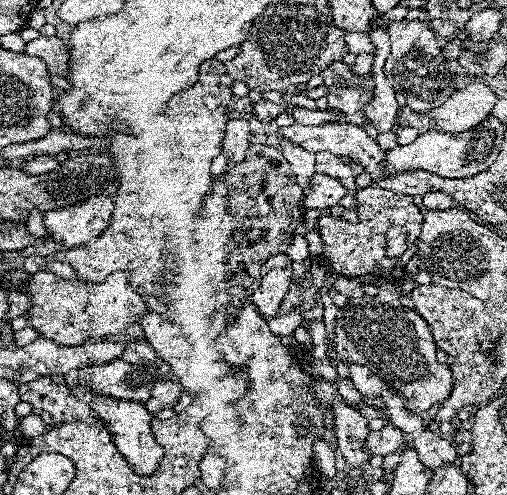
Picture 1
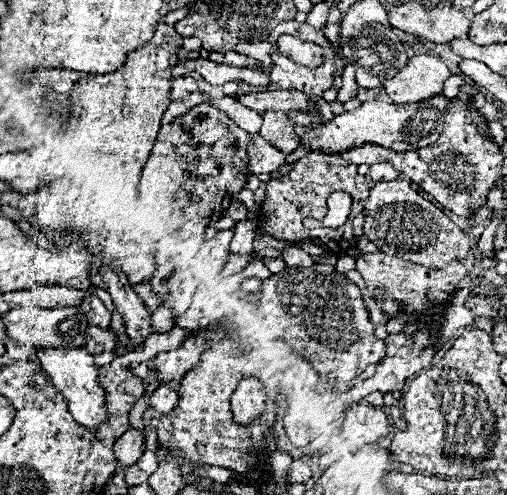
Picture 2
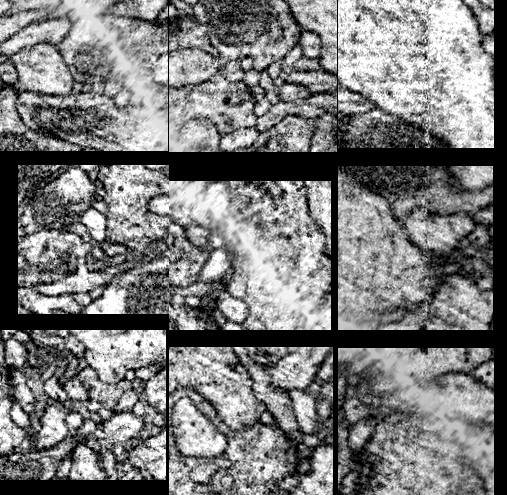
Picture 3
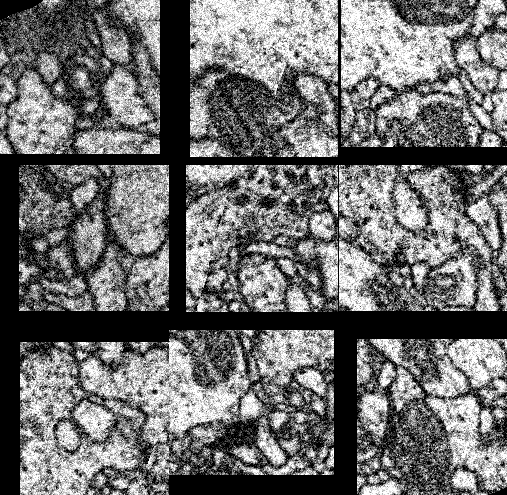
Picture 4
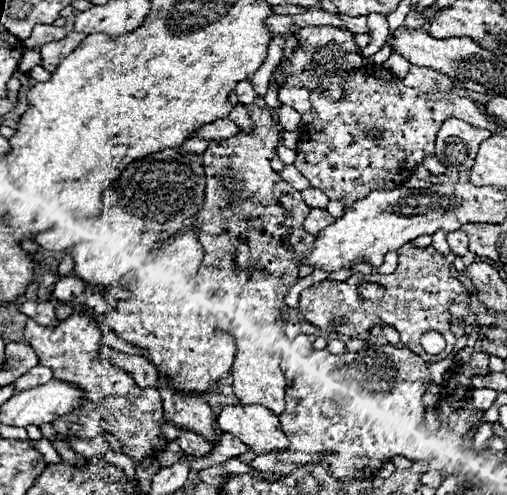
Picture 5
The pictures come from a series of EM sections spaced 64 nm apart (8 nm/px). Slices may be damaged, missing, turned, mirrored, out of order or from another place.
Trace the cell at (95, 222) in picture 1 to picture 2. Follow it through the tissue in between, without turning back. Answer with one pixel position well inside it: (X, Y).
(29, 172)

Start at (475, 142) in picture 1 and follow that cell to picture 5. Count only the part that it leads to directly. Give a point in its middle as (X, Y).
(384, 222)

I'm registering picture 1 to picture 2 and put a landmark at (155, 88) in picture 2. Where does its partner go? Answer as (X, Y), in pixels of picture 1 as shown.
(208, 130)

